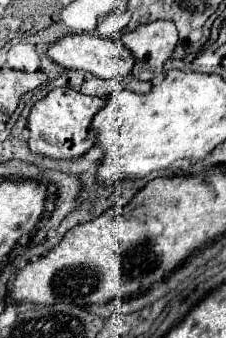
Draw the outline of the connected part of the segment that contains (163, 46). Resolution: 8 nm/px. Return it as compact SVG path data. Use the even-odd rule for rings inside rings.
M169 19L139 25L121 39L135 55L133 75L141 81L151 81L163 73L163 63L171 57L177 47L177 27Z

